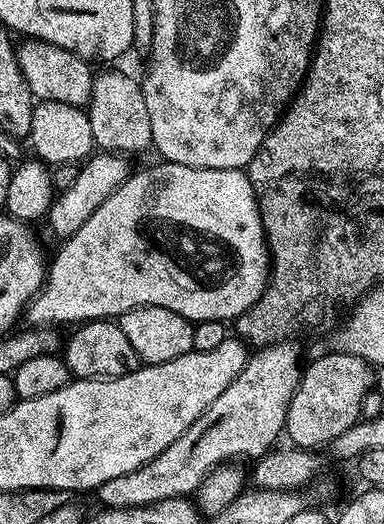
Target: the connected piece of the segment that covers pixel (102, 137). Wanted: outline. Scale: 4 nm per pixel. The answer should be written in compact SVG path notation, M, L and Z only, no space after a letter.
M103 71L91 81L91 101L86 108L87 120L91 123L91 138L94 146L103 153L128 153L141 151L151 142L151 122L145 109L143 89L127 75L119 71Z

